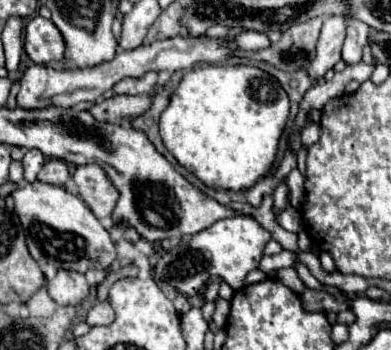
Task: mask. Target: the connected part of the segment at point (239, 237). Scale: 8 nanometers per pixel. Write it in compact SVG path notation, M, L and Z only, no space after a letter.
M248 215L220 219L208 229L184 237L178 247L162 255L154 267L154 279L156 283L164 283L186 297L200 295L210 277L222 277L234 291L238 291L244 287L246 275L258 267L266 241L270 241L270 233Z

